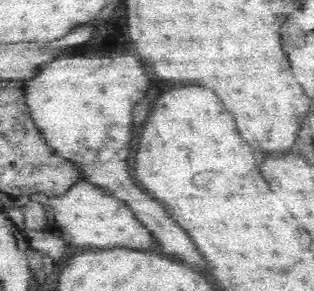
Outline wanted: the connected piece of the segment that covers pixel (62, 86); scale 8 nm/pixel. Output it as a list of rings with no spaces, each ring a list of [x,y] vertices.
[[[80,56],[80,58],[66,58],[66,60],[52,60],[52,62],[48,62],[46,66],[42,65],[40,67],[40,72],[37,72],[34,75],[32,80],[28,80],[28,82],[23,81],[24,84],[24,98],[26,98],[25,106],[28,106],[28,112],[30,114],[30,118],[32,118],[32,122],[34,122],[33,126],[40,130],[39,135],[43,138],[44,142],[46,142],[46,146],[50,146],[52,150],[54,150],[54,154],[56,156],[60,156],[60,158],[64,158],[64,160],[70,160],[78,170],[80,170],[80,174],[82,174],[82,181],[93,184],[104,192],[110,192],[114,198],[118,200],[122,200],[126,203],[126,206],[135,214],[135,217],[144,224],[144,226],[154,235],[154,238],[160,246],[162,246],[162,250],[166,252],[166,254],[174,254],[176,256],[176,261],[178,262],[188,262],[194,266],[194,264],[200,264],[200,266],[204,266],[204,262],[200,260],[200,256],[196,256],[196,250],[192,248],[192,242],[188,240],[188,236],[186,236],[186,232],[182,232],[180,230],[180,226],[172,220],[172,218],[168,218],[166,216],[166,212],[164,212],[164,208],[154,200],[154,198],[150,198],[146,192],[142,192],[138,186],[136,186],[136,182],[134,182],[134,178],[130,178],[130,164],[128,164],[128,156],[130,156],[130,144],[132,144],[132,138],[134,138],[134,122],[132,122],[132,110],[134,110],[134,106],[136,106],[136,102],[146,94],[146,88],[148,88],[148,76],[144,74],[144,68],[142,68],[142,64],[138,62],[138,58],[134,58],[134,56],[118,56],[118,58],[86,58],[86,56]]]

